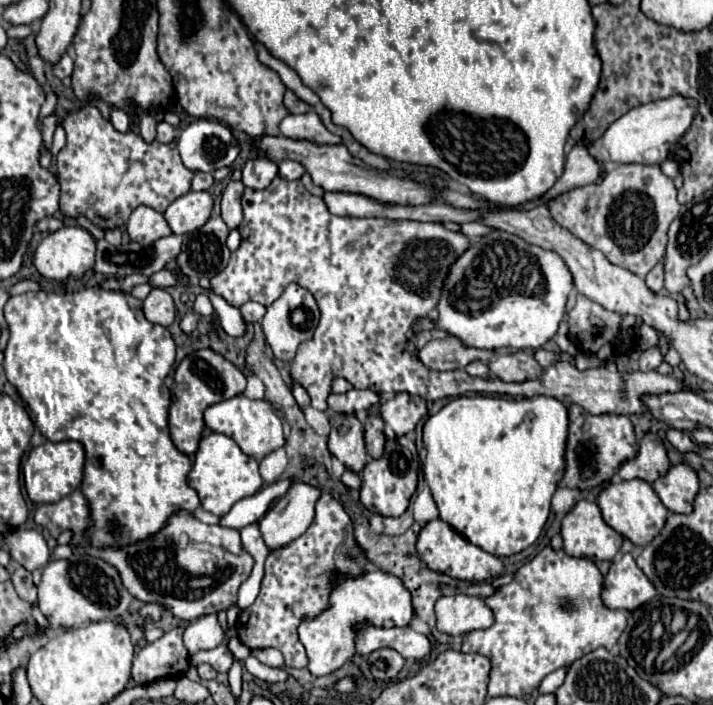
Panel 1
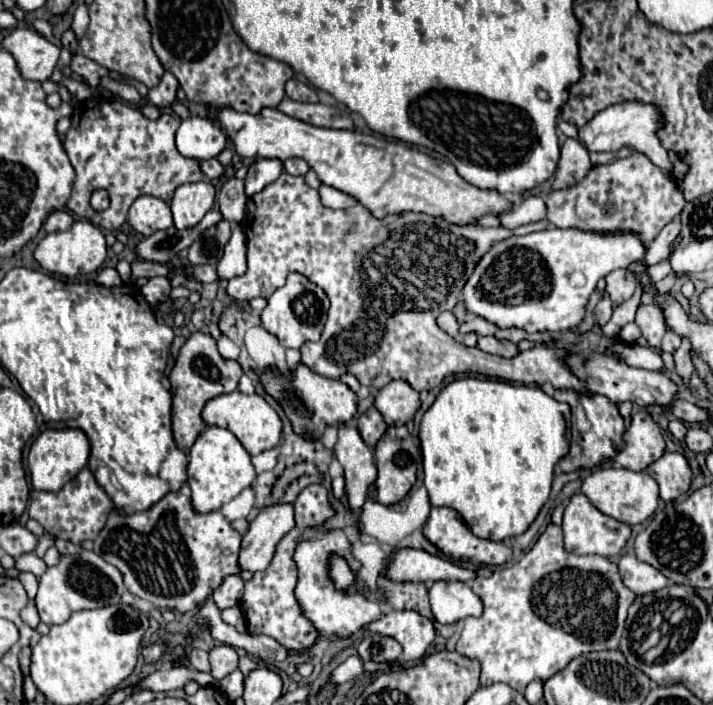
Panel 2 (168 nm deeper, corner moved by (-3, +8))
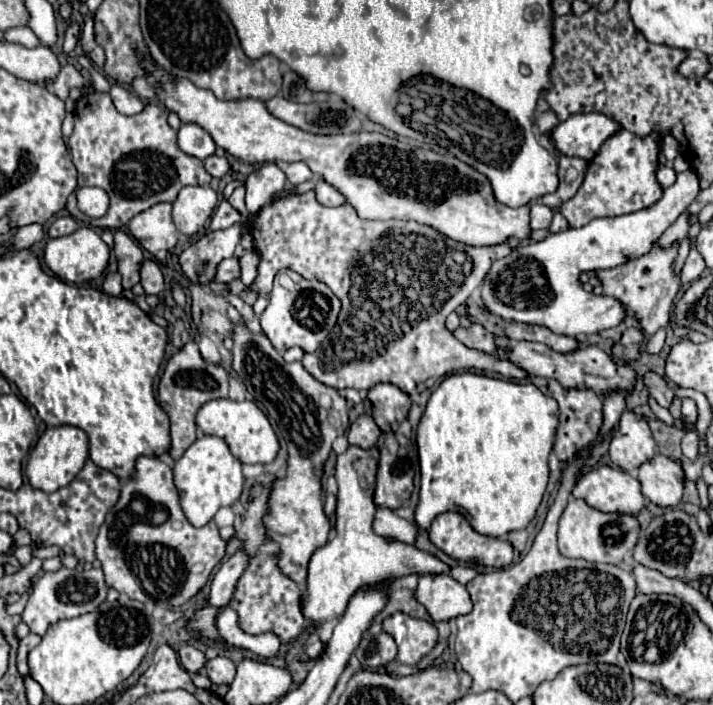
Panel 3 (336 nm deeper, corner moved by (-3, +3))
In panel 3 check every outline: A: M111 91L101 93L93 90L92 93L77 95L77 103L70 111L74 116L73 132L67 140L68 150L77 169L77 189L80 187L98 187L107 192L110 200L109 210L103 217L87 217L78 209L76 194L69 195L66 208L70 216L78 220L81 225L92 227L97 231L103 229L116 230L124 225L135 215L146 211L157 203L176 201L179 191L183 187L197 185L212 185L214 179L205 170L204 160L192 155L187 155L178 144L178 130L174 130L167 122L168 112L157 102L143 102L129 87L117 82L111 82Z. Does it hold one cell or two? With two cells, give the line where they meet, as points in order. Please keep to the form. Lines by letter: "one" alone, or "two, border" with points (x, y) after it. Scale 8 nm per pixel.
A: two, border (109, 93), (112, 103), (122, 114), (139, 112), (146, 102)

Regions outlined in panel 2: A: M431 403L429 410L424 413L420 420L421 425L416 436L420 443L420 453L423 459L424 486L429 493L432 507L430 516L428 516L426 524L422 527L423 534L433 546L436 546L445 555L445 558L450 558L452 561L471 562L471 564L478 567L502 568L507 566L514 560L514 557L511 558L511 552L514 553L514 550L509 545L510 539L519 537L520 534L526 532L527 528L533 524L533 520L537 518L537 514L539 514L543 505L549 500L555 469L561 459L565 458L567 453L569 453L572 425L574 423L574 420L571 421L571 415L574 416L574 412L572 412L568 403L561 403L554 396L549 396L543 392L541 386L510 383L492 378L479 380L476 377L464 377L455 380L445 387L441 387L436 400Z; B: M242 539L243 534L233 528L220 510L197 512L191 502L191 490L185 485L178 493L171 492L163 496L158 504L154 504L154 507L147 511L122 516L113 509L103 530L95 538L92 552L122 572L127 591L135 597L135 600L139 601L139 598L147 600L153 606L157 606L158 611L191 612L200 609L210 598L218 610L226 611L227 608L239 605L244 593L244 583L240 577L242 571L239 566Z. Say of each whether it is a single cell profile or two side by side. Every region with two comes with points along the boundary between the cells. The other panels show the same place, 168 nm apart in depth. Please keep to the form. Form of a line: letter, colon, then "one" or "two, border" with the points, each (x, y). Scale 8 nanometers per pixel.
A: two, border (432, 507), (450, 507), (477, 536), (508, 543)
B: two, border (239, 575), (229, 575), (211, 593), (211, 597)

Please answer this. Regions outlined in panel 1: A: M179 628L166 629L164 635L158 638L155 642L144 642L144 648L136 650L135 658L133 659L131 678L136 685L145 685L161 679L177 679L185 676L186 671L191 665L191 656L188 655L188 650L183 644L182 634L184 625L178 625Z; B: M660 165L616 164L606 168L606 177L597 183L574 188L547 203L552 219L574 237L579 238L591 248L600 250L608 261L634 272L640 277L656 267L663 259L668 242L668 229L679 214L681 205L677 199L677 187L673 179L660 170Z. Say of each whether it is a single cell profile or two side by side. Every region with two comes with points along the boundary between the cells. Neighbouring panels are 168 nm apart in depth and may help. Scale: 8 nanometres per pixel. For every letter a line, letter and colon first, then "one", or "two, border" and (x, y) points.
A: one
B: one

